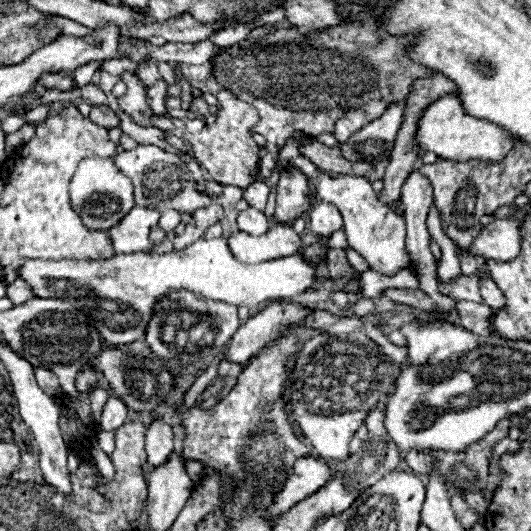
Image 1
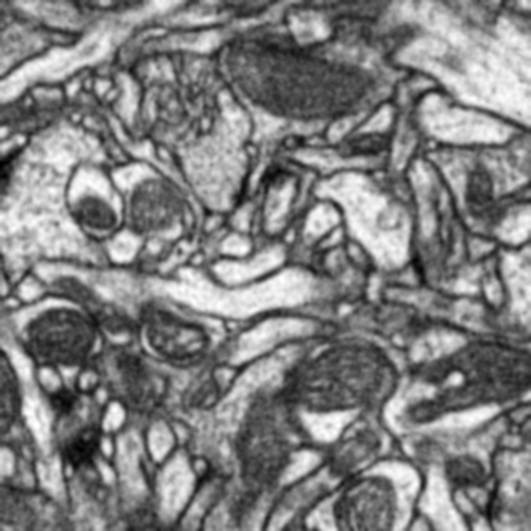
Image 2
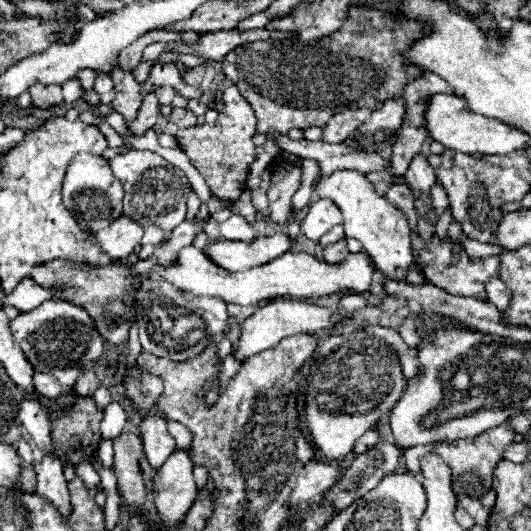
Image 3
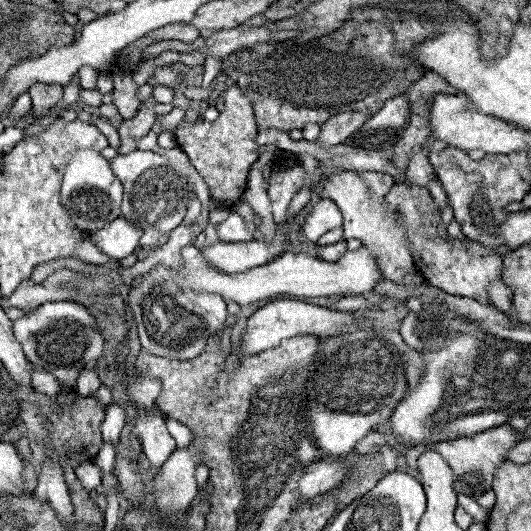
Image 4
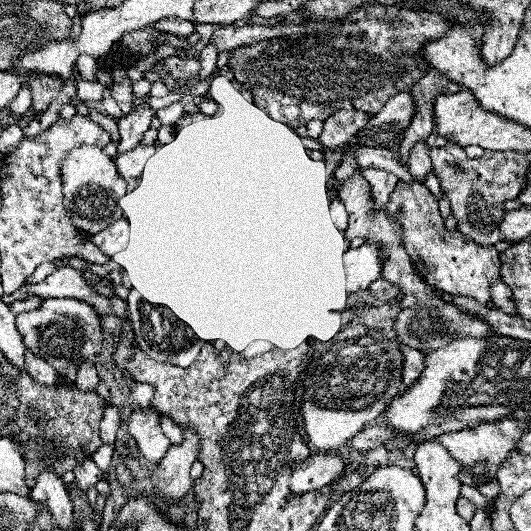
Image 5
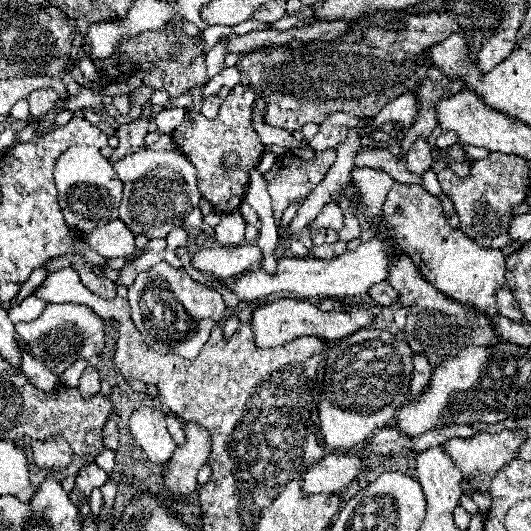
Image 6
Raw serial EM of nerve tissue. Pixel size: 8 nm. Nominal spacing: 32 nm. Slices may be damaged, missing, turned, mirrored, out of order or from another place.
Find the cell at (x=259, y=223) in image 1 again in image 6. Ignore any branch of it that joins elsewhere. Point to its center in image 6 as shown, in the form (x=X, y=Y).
(x=231, y=231)

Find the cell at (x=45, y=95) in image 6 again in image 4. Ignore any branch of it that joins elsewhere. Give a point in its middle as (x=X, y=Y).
(x=45, y=97)

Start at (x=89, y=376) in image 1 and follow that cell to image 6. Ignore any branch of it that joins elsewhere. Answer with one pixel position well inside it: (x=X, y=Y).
(x=90, y=382)

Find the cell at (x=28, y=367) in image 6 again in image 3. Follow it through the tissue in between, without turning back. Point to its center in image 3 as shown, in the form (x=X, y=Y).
(x=49, y=387)

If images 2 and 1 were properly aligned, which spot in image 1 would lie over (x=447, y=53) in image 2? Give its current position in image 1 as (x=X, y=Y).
(x=480, y=57)

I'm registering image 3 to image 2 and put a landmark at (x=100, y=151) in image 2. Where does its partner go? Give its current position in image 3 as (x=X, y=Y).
(x=99, y=144)

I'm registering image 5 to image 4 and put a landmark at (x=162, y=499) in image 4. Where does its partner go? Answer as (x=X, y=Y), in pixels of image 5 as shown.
(x=157, y=495)

